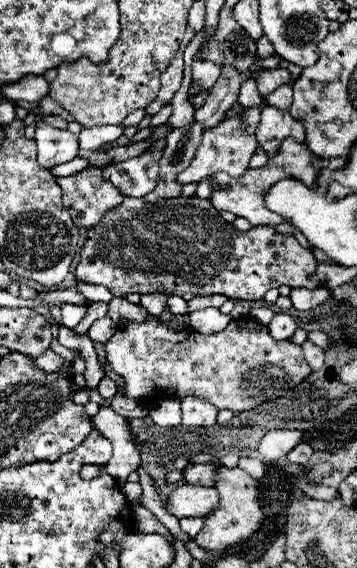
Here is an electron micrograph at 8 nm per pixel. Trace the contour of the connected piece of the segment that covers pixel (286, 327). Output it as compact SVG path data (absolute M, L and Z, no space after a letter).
M283 311L275 313L273 321L269 323L269 331L275 339L289 339L295 329L297 329L297 323L289 313L283 313Z

